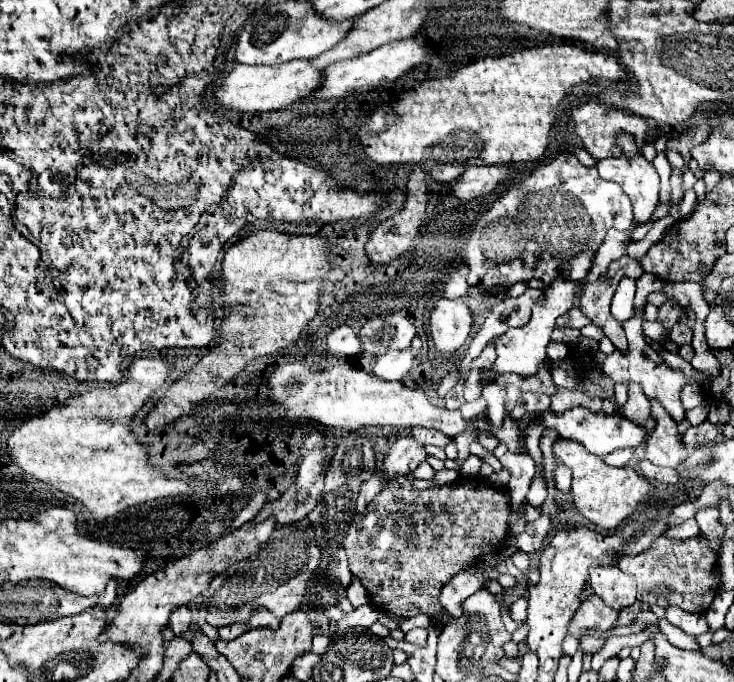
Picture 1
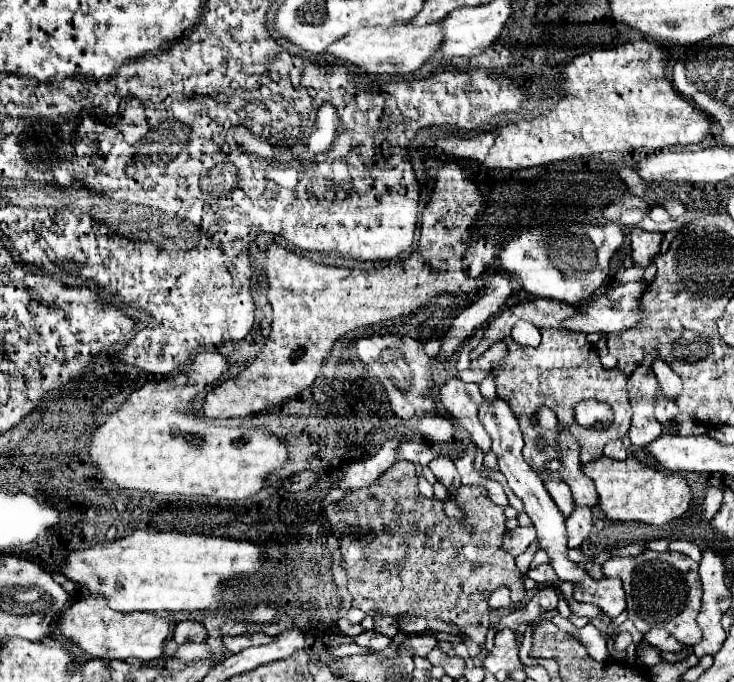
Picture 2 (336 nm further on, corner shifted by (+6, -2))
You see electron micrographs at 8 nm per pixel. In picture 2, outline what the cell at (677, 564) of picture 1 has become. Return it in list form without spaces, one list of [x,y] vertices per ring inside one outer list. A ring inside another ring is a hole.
[[[644,550],[640,556],[628,558],[610,558],[602,564],[604,576],[614,576],[622,580],[626,600],[628,600],[628,618],[634,622],[640,634],[648,632],[650,628],[666,628],[676,640],[686,646],[694,646],[702,632],[696,624],[696,616],[700,612],[702,602],[702,586],[698,576],[698,564],[680,554],[680,552],[650,552]],[[646,578],[646,588],[644,588]]]

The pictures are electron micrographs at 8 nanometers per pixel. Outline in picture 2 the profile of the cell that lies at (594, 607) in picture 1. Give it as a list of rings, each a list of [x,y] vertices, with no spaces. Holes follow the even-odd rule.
[[[652,628],[648,634],[644,634],[644,640],[660,650],[670,650],[674,654],[686,648],[686,646],[682,646],[682,642],[674,640],[674,636],[670,636],[670,632],[666,632],[662,628]]]

